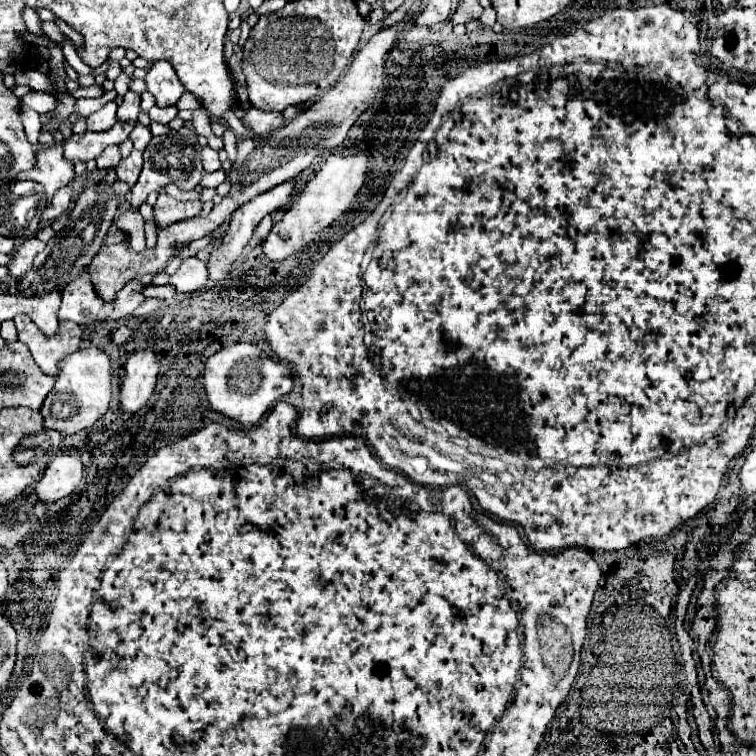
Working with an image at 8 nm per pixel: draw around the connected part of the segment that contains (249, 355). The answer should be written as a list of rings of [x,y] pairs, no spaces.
[[[238,342],[222,348],[208,358],[204,368],[204,390],[210,402],[210,410],[230,420],[236,420],[242,428],[250,428],[262,420],[270,406],[288,394],[294,386],[294,378],[288,376],[286,366],[274,358],[262,354],[256,344]]]

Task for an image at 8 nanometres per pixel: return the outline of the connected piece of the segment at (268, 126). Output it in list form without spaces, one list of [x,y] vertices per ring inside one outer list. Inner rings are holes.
[[[250,108],[242,114],[242,124],[252,132],[252,136],[268,136],[272,130],[282,126],[280,114],[264,114],[256,108]]]

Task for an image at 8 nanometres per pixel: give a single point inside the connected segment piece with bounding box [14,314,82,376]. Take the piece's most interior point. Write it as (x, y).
(47, 350)

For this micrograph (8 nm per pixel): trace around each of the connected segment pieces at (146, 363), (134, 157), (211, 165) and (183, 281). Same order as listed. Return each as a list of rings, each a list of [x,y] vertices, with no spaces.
[[[138,350],[128,358],[120,386],[120,402],[124,412],[138,412],[146,406],[154,392],[156,376],[158,360],[152,350]]]
[[[132,150],[126,158],[122,158],[118,164],[116,164],[116,176],[124,182],[128,182],[130,186],[136,184],[136,178],[140,176],[140,170],[142,170],[142,152],[138,150]]]
[[[210,146],[202,148],[202,164],[204,164],[206,172],[214,172],[214,170],[218,170],[222,166],[220,160],[218,160],[218,152],[214,148],[210,148]]]
[[[188,258],[182,262],[178,272],[170,276],[170,284],[176,288],[178,294],[188,294],[194,290],[200,290],[208,280],[206,262],[200,258]]]

